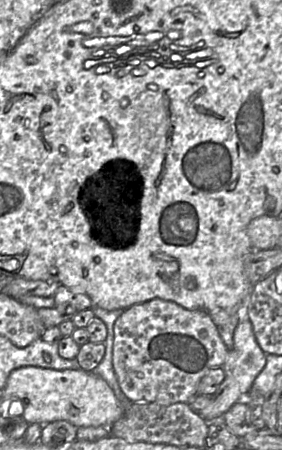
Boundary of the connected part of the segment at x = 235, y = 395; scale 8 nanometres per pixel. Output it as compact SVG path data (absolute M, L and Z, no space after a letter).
M243 317L239 320L233 333L233 348L227 351L227 356L222 366L225 377L218 390L210 397L209 404L200 411L201 417L210 422L222 418L235 403L242 400L251 390L256 376L264 368L266 353L256 341L251 322Z

